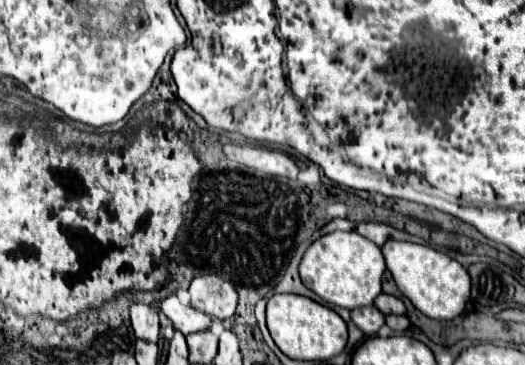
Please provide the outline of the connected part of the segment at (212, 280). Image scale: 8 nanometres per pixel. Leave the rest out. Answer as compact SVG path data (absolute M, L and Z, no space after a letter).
M199 275L189 285L191 305L215 319L229 319L237 309L237 291L219 275Z

